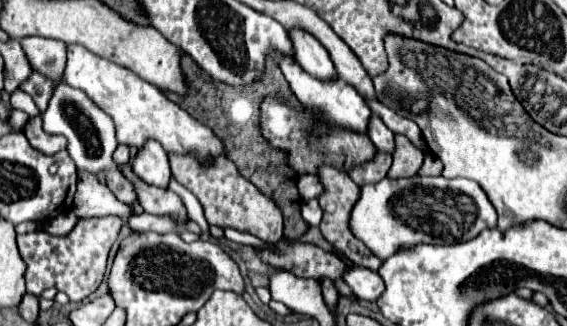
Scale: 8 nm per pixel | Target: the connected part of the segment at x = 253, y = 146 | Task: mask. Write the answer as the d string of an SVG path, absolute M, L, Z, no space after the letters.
M181 52L181 70L187 80L187 94L185 96L171 94L171 92L165 92L165 94L171 100L175 100L177 104L181 104L183 110L187 110L193 118L197 118L199 122L205 122L205 126L209 126L213 130L213 134L217 134L217 138L225 146L225 156L235 162L239 172L249 182L253 182L265 196L269 196L281 208L283 220L285 220L283 238L299 240L307 232L309 226L303 222L303 218L299 214L301 196L297 192L297 174L287 166L287 154L269 146L269 142L265 142L265 138L261 138L261 132L259 132L259 102L265 94L281 94L281 98L287 98L293 106L299 106L295 94L289 88L289 82L285 82L285 76L281 74L275 58L267 56L263 76L259 80L255 80L253 84L239 86L239 88L227 86L223 82L215 82L185 52Z

